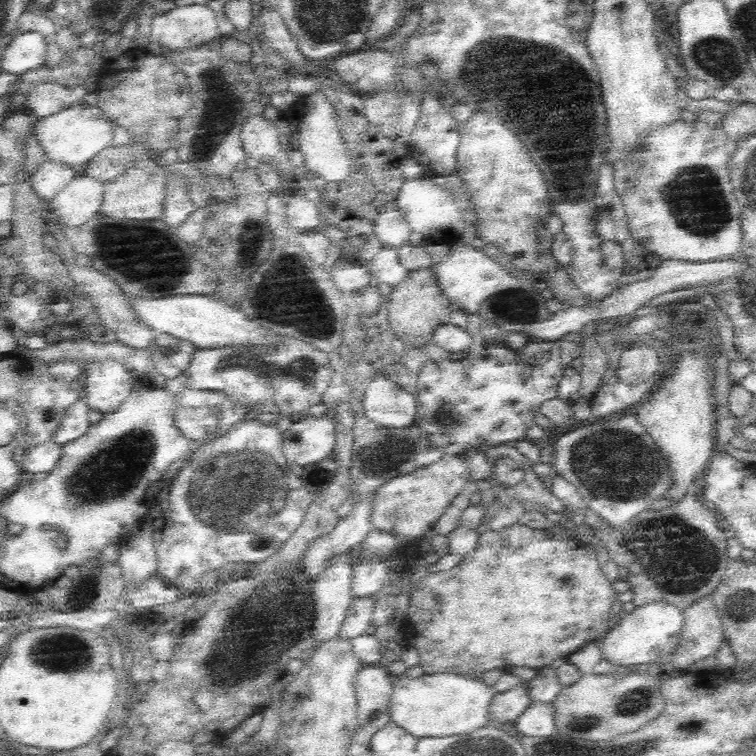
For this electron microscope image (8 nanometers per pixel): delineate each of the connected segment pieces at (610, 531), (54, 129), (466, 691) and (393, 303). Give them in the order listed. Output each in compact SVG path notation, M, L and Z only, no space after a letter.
M696 488L688 492L678 502L672 502L666 510L640 512L636 518L628 520L622 528L616 528L602 518L594 528L602 528L596 544L604 544L610 558L620 566L630 570L628 582L634 592L636 608L652 602L668 602L678 610L686 610L698 600L714 594L720 584L726 564L728 564L728 536L722 530L720 518L714 510L702 504L702 496Z
M74 104L48 118L40 118L32 128L42 150L46 152L46 160L70 166L78 174L82 174L84 164L88 164L92 156L96 156L100 150L104 150L110 144L110 140L114 138L112 130L116 130L116 126L112 126L112 122L104 116L104 112L88 104Z
M396 674L392 680L392 696L388 702L390 720L404 728L408 734L416 738L424 736L458 736L458 734L470 734L472 730L488 724L488 706L492 704L492 698L498 694L494 688L486 686L480 680L470 680L456 674L432 674L432 676L418 676L410 680L410 684L404 688L402 678L404 674Z
M424 268L418 272L410 272L402 284L392 288L392 294L388 300L388 322L394 330L394 334L404 344L410 344L412 348L414 346L426 348L426 346L430 346L436 328L442 324L450 324L454 310L456 308L452 306L452 302L442 294L432 268Z

